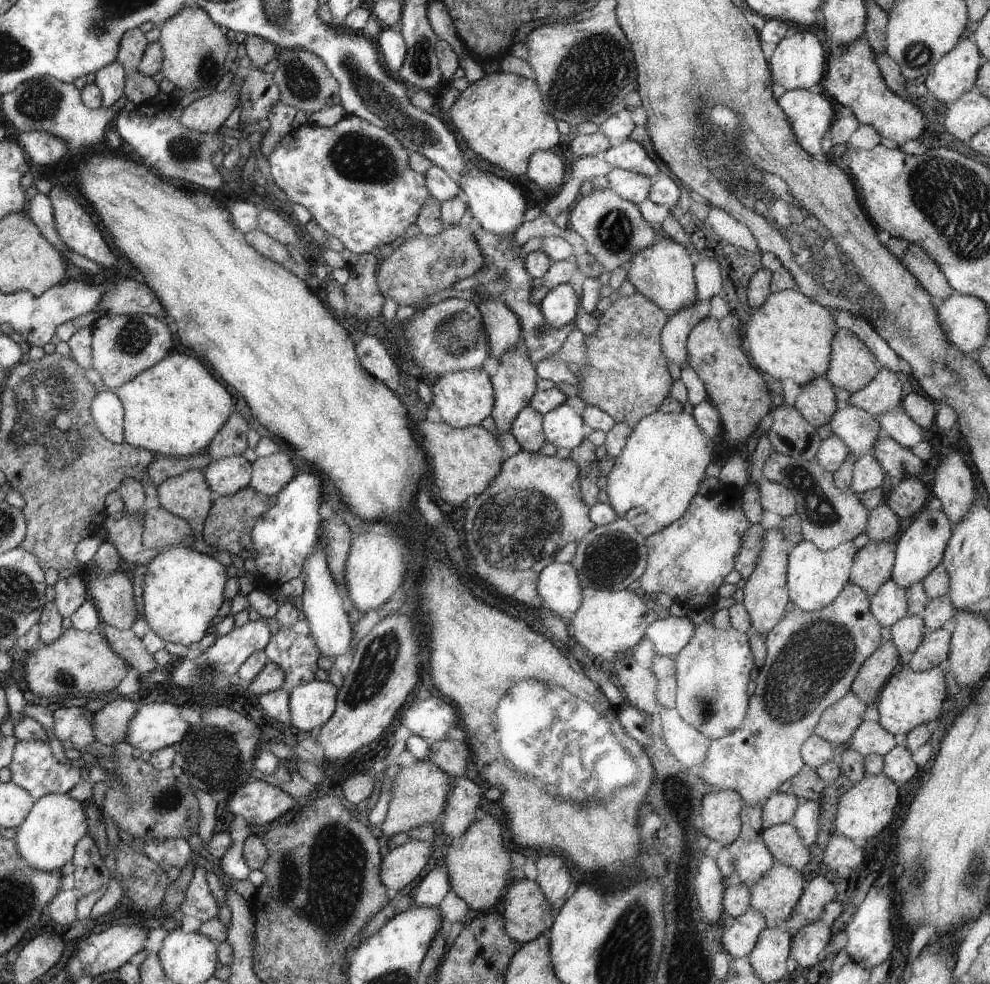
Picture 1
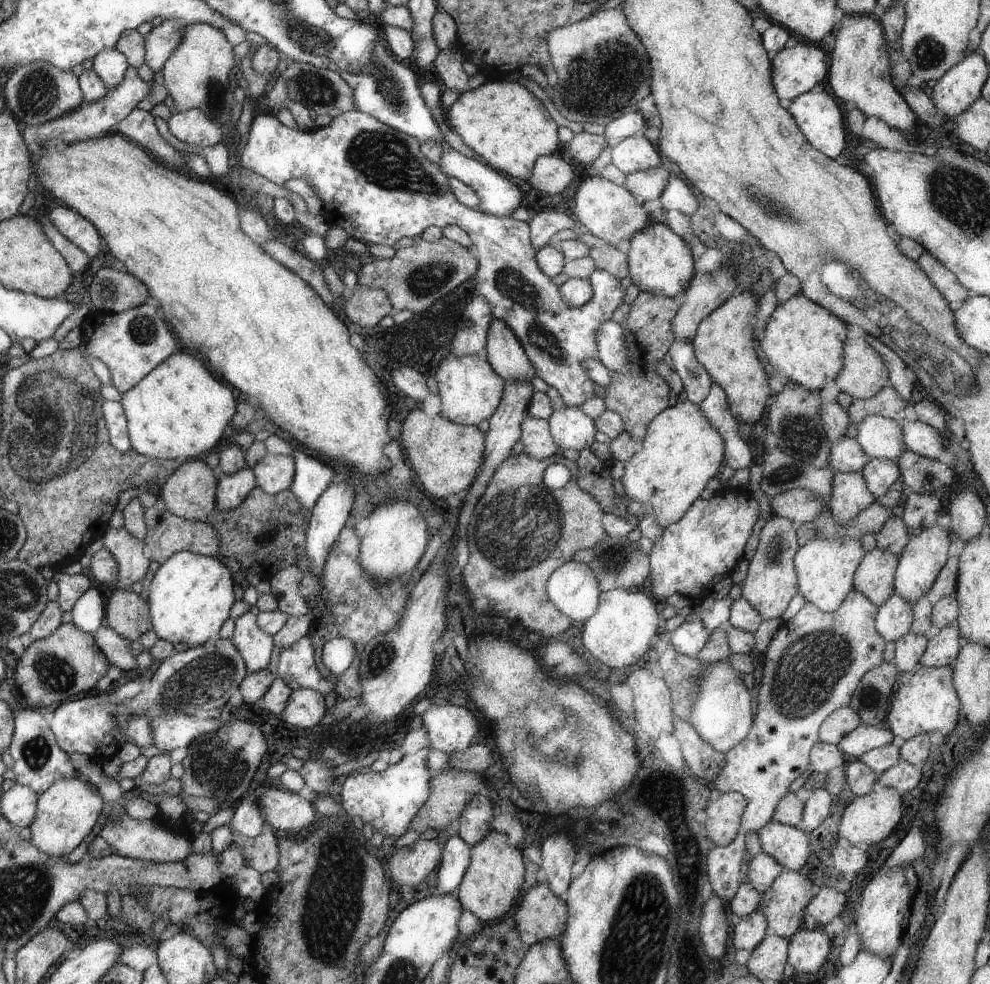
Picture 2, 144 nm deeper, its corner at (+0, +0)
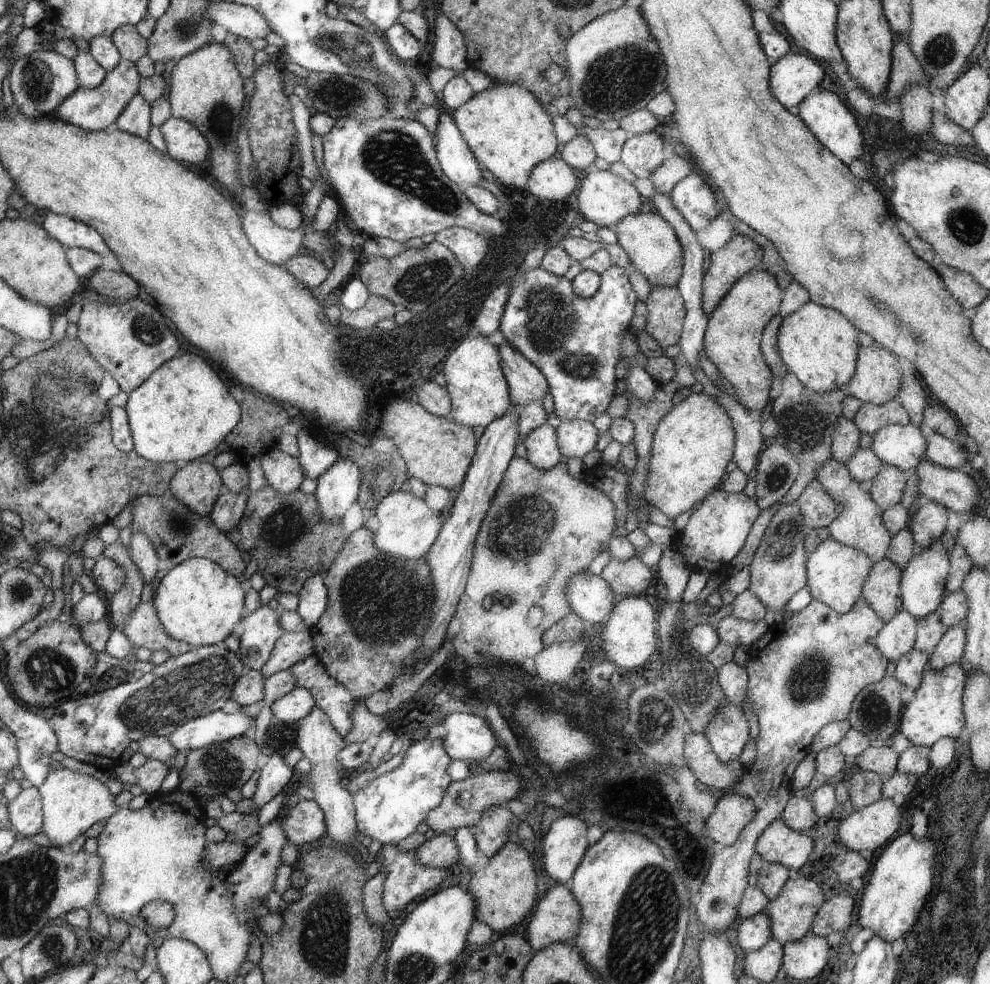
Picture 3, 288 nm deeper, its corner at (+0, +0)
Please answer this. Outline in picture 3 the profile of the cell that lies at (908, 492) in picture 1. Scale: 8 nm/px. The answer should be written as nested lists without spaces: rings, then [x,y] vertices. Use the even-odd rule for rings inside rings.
[[[923,502],[921,508],[917,508],[917,512],[911,518],[909,524],[909,532],[913,536],[913,544],[915,550],[927,548],[929,544],[933,544],[935,540],[941,540],[943,532],[945,532],[945,524],[947,524],[947,508],[935,504],[935,502]]]

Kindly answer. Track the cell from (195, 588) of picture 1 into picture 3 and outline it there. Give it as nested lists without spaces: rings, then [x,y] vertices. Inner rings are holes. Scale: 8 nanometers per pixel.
[[[185,558],[161,578],[151,604],[153,610],[157,610],[157,620],[161,620],[161,626],[173,640],[193,648],[219,646],[241,618],[243,590],[233,574],[227,574],[211,560]]]

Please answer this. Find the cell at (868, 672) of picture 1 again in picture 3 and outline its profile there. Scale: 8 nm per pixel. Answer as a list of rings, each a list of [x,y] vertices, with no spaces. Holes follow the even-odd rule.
[[[883,676],[879,682],[863,686],[855,694],[855,698],[851,702],[849,716],[847,716],[851,730],[857,730],[859,734],[863,734],[871,744],[887,744],[887,740],[893,736],[893,732],[899,732],[897,722],[899,722],[901,708],[905,706],[901,702],[903,690],[905,688],[901,686],[901,682],[897,682],[893,676]]]

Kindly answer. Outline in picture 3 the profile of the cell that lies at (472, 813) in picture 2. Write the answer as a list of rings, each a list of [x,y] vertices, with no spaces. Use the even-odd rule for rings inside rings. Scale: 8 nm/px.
[[[489,806],[485,808],[485,812],[481,812],[481,818],[477,824],[473,824],[471,828],[475,830],[473,832],[473,838],[477,840],[477,852],[481,854],[481,858],[489,858],[493,856],[509,838],[507,838],[507,828],[511,824],[511,812],[507,808],[499,808],[499,806]]]

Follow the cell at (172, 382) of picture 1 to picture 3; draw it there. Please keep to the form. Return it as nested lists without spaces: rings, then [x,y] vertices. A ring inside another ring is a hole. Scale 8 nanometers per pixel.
[[[189,352],[161,364],[161,368],[157,368],[157,372],[153,372],[153,376],[141,384],[141,388],[129,392],[125,414],[133,440],[133,452],[153,464],[175,462],[183,466],[195,462],[195,458],[213,452],[221,442],[225,442],[225,436],[229,436],[229,432],[241,424],[241,406],[229,396],[225,384],[215,376],[207,362]]]

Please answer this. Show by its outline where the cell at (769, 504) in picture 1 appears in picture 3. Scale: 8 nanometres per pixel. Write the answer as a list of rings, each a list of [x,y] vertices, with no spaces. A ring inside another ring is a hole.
[[[811,480],[801,490],[801,494],[797,496],[795,502],[803,516],[803,524],[809,530],[827,528],[829,522],[833,522],[837,518],[839,504],[821,488],[821,484],[817,480]]]

